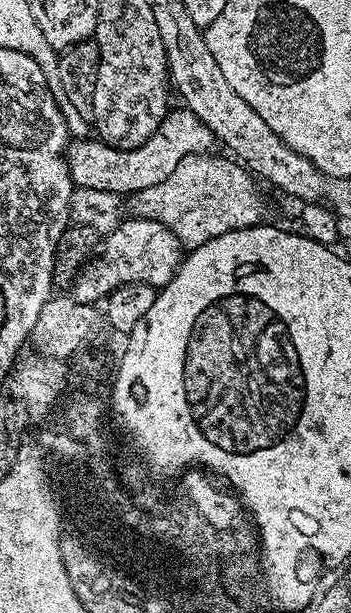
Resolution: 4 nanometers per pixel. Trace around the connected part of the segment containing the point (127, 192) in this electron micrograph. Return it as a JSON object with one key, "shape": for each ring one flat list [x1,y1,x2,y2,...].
{"shape":[[185,109,174,110,167,110,156,133,152,133,142,147,120,149,94,137,82,139,79,143,78,140,71,142,66,148,66,164,75,187,108,189,117,195,132,197,137,191,160,185,160,181,165,181,175,171,176,165,184,161,184,157,213,152,216,140,208,125,204,125,196,113]]}

